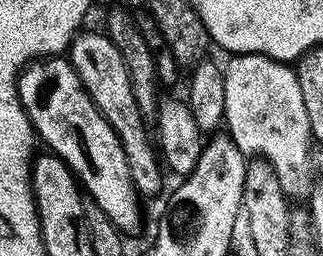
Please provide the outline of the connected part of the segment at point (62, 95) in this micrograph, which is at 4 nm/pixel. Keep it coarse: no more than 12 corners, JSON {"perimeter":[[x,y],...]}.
{"perimeter":[[71,62],[29,63],[33,132],[122,233],[142,196],[122,141]]}

